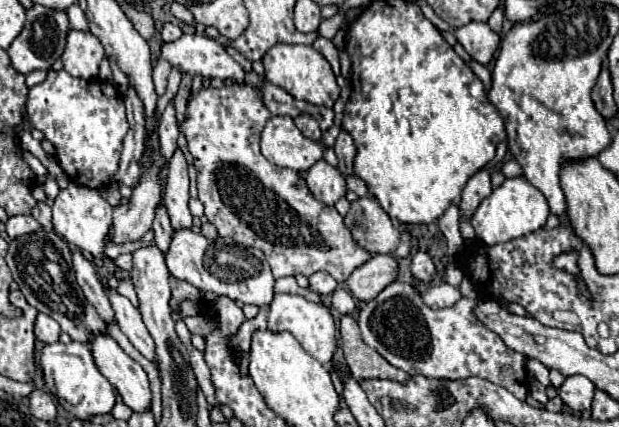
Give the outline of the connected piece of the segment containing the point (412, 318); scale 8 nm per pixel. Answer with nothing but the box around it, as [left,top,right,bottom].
[358,282,528,400]

